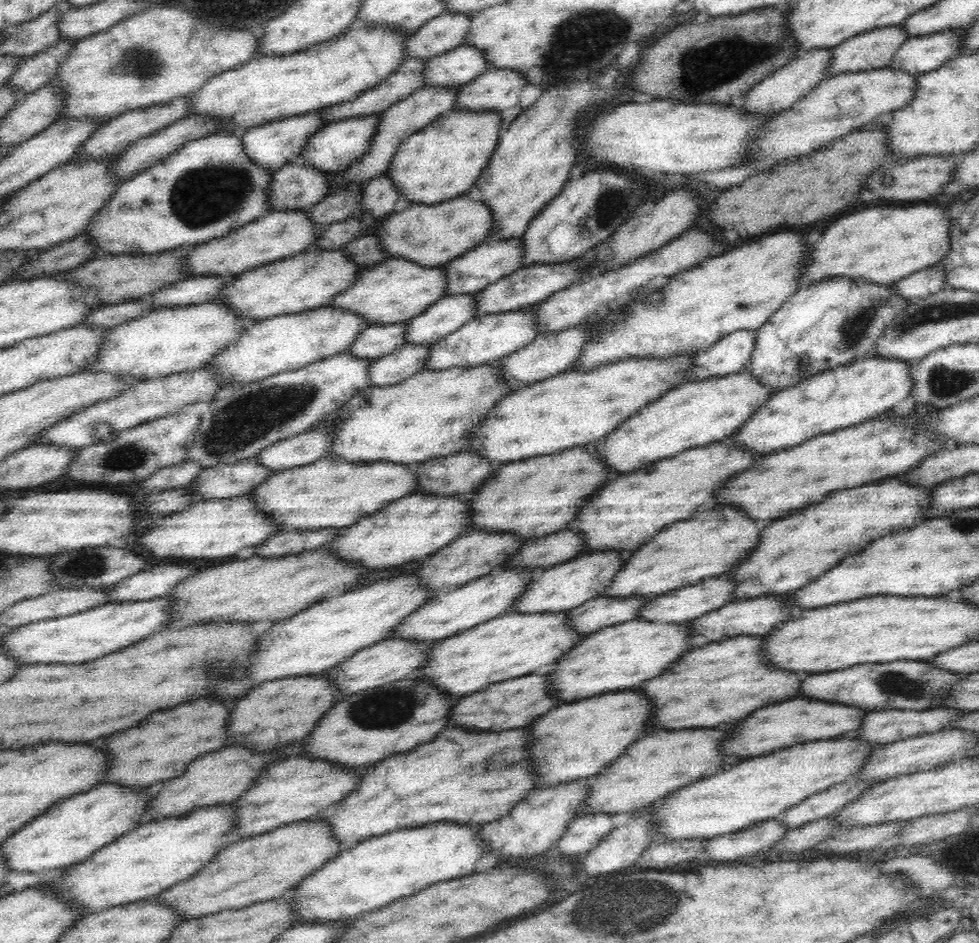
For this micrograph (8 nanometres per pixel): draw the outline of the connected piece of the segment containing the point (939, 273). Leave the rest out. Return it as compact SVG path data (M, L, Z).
M934 266L906 276L894 285L896 285L896 291L906 299L924 299L945 290L947 286L944 280L946 280L946 271Z

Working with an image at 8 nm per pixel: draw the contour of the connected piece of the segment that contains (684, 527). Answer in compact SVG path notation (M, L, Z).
M732 506L706 510L700 518L670 524L631 552L612 584L600 596L654 597L724 575L740 564L740 560L748 560L760 542L760 532L762 528L756 526L756 520Z

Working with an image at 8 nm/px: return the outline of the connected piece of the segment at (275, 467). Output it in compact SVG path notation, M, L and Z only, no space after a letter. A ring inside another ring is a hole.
M318 426L316 430L287 438L265 448L256 459L272 472L278 472L293 466L304 466L326 457L332 446L332 435L327 426Z

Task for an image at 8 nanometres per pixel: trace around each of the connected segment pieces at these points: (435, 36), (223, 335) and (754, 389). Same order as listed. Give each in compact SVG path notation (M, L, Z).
M458 12L445 13L428 20L406 38L404 53L412 58L432 58L464 45L470 32L472 15Z
M208 301L175 308L156 308L146 316L108 329L99 356L83 372L106 372L146 378L170 376L208 367L228 344L238 340L256 322L238 317L226 303Z
M742 371L720 378L685 383L654 400L652 404L640 408L635 416L626 420L616 431L588 447L612 471L626 474L693 448L726 441L740 431L756 410L764 406L774 394L776 392L759 382L759 377Z

